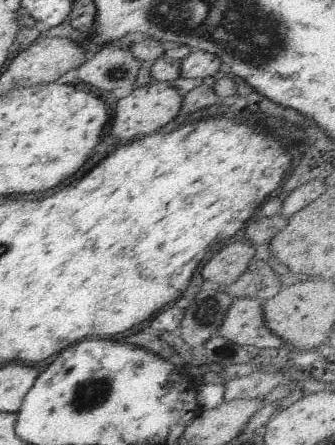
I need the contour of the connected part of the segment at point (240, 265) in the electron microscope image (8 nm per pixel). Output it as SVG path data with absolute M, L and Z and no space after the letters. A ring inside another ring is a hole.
M233 241L215 253L203 267L203 279L219 284L219 288L229 287L237 281L249 267L255 249L245 241Z

